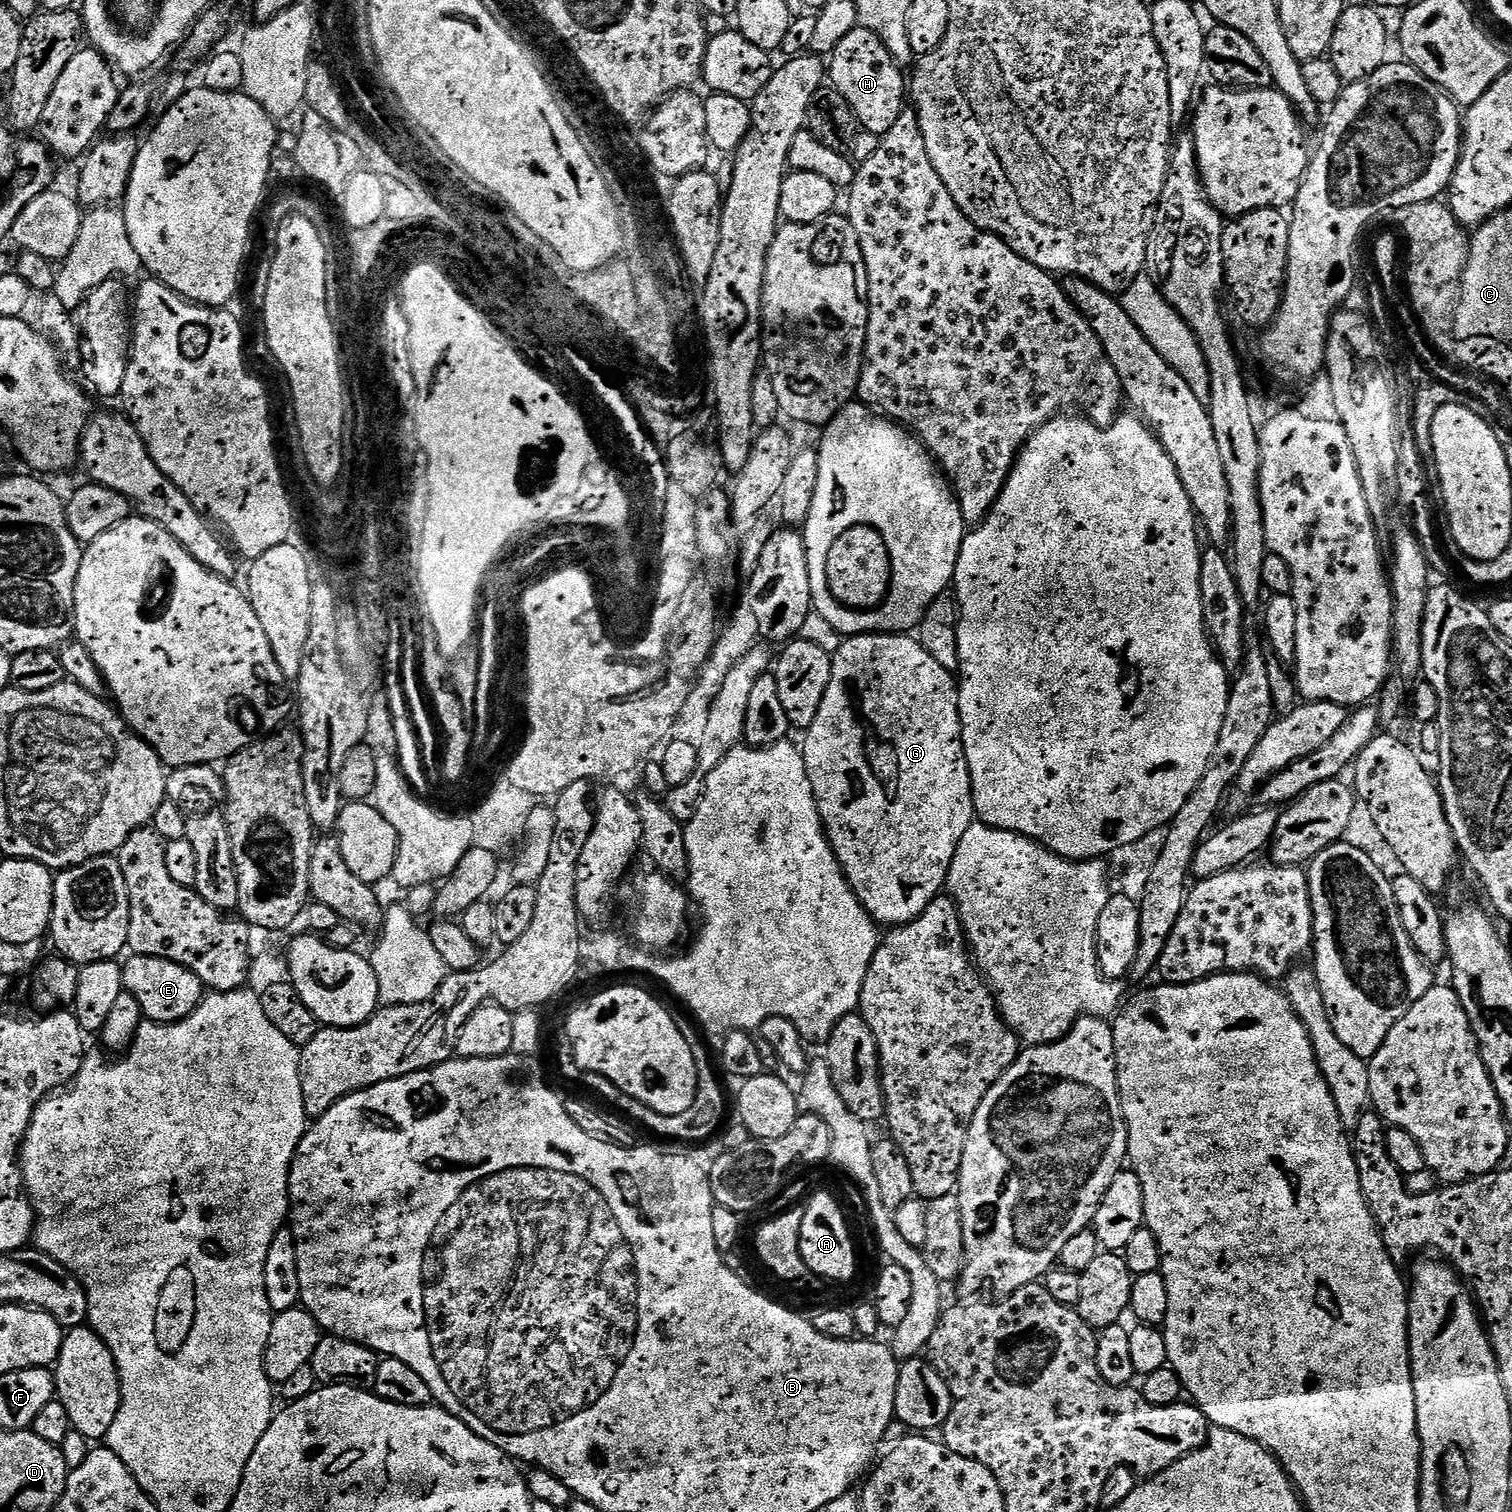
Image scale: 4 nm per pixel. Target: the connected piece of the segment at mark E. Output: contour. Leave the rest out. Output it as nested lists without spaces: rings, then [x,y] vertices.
[[[129,955],[127,959],[128,961],[123,961],[122,964],[124,969],[124,990],[134,994],[134,998],[138,998],[138,1006],[142,1006],[145,1021],[153,1024],[176,1024],[188,1017],[200,1005],[200,1001],[206,995],[204,983],[200,981],[198,974],[194,974],[186,966],[162,958],[150,958],[149,956]]]

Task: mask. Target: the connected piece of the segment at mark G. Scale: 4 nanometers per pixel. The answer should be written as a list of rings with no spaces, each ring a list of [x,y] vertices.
[[[865,634],[849,636],[836,652],[832,653],[832,677],[830,686],[826,686],[826,698],[818,710],[818,718],[807,728],[808,736],[802,743],[806,770],[810,778],[810,786],[814,790],[814,798],[818,806],[820,821],[828,834],[828,841],[842,866],[848,884],[856,891],[860,905],[872,915],[877,925],[899,926],[909,924],[930,902],[945,891],[948,882],[950,862],[954,862],[954,850],[958,850],[958,842],[962,842],[962,834],[970,830],[976,816],[976,807],[972,801],[972,779],[964,753],[962,742],[962,722],[958,710],[960,690],[958,680],[951,672],[947,672],[921,646],[919,639],[908,634]]]

